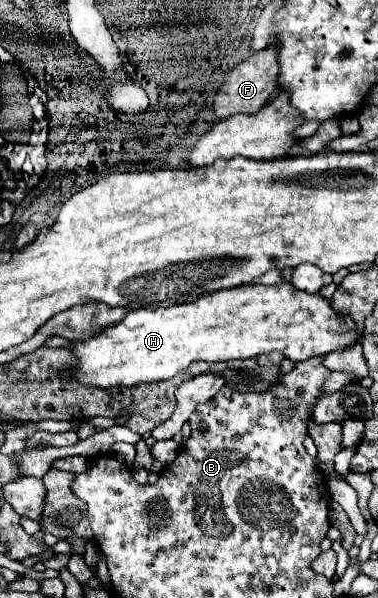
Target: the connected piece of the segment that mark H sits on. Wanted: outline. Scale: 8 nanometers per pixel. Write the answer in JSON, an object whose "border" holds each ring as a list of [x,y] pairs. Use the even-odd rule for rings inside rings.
{"border":[[[291,283],[281,285],[241,285],[227,291],[207,293],[197,301],[173,305],[167,309],[137,309],[129,311],[125,319],[113,327],[105,327],[97,337],[75,341],[73,353],[79,359],[75,369],[63,371],[65,377],[75,375],[79,383],[95,387],[113,387],[113,385],[137,385],[153,383],[161,379],[171,379],[177,371],[187,369],[193,361],[231,361],[231,359],[249,359],[261,353],[279,351],[283,357],[293,363],[305,361],[317,355],[327,355],[331,351],[349,349],[361,341],[357,325],[347,317],[333,311],[331,301],[321,293],[309,295],[295,289]]]}

